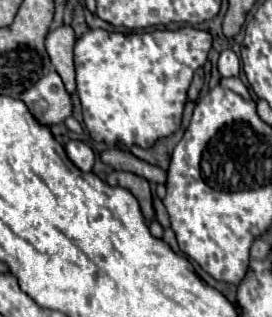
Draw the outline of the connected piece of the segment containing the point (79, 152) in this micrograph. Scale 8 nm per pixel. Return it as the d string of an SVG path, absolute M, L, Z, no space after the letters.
M70 141L66 145L66 155L70 157L70 161L84 173L92 171L92 165L94 165L94 151L82 143L82 141Z

